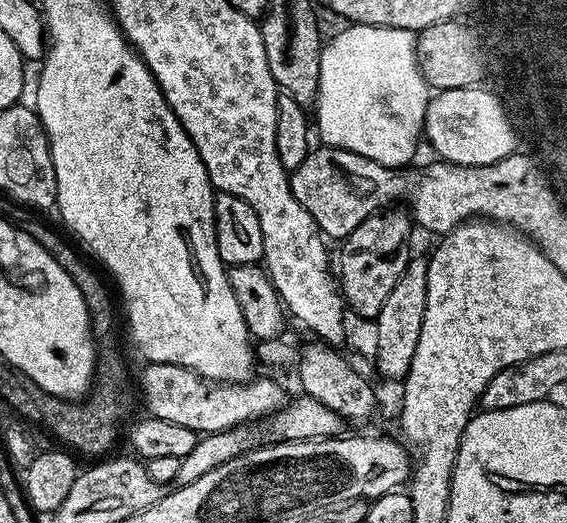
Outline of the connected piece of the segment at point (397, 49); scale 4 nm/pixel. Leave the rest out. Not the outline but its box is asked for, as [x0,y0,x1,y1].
[312,23,432,169]

